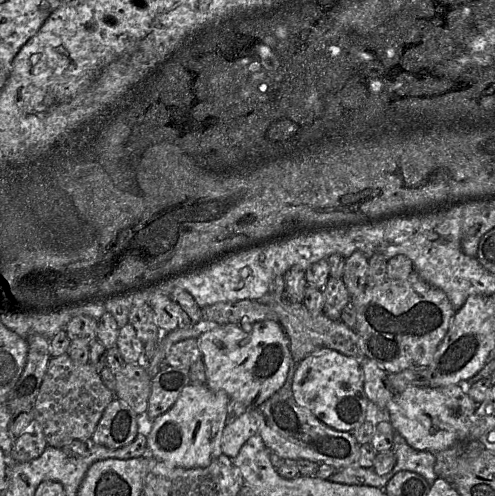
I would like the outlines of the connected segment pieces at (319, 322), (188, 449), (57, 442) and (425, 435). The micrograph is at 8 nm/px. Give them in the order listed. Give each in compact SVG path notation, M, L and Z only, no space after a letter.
M286 290L282 293L269 292L265 300L260 301L267 301L274 309L278 322L289 339L292 357L297 363L318 349L336 350L360 362L366 358L360 347L360 339L354 329L348 327L340 320L329 318L324 312L310 312L302 302L296 301Z
M187 385L175 404L153 420L147 435L148 453L169 466L204 468L219 456L221 439L227 425L230 398L223 392L211 390L207 385Z
M68 354L52 357L34 402L34 419L41 425L49 446L62 448L72 440L91 442L91 437L107 407L115 397L90 364L81 364Z
M460 385L408 387L395 394L388 404L386 418L411 447L436 454L470 439L476 404Z

